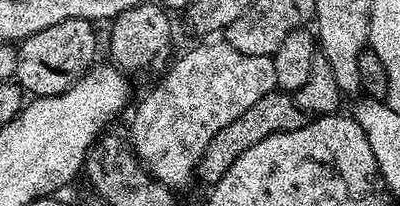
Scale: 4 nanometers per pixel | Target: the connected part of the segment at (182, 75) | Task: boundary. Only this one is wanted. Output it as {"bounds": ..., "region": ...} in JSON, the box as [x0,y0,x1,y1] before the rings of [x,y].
{"bounds":[128,40,277,187],"region":[[[213,40],[217,41],[197,45],[177,62],[174,60],[164,70],[165,78],[138,103],[133,113],[133,126],[128,133],[133,152],[152,177],[170,187],[194,180],[207,143],[231,119],[239,119],[255,99],[263,99],[263,95],[277,89],[272,57],[243,55],[243,51],[235,51],[225,40]]]}

